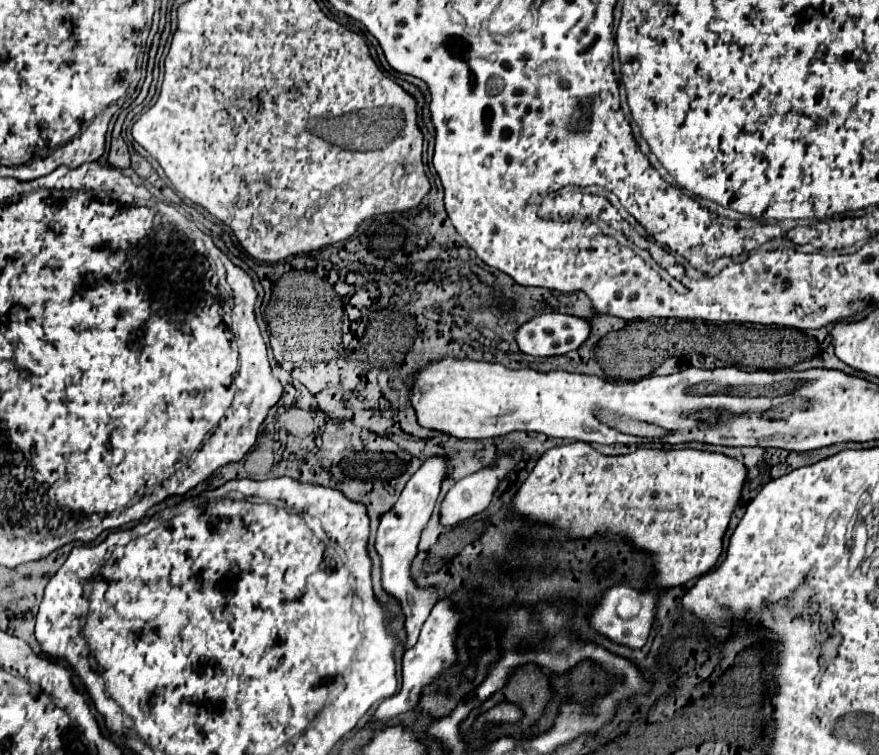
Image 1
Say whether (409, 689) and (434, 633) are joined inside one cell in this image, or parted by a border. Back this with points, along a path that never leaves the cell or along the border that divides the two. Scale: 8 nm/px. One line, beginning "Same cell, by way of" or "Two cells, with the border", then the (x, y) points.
Same cell, by way of (425, 661)

